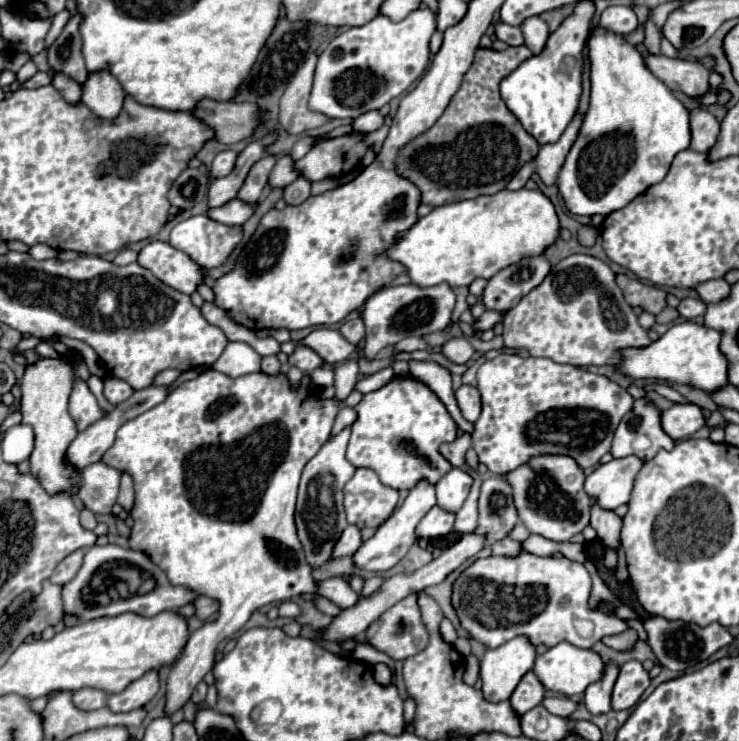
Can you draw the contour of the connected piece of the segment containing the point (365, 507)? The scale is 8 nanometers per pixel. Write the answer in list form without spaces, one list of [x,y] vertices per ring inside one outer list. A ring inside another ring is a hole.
[[[357,469],[345,485],[347,521],[357,527],[377,527],[391,517],[399,501],[399,493],[379,481],[371,469]]]

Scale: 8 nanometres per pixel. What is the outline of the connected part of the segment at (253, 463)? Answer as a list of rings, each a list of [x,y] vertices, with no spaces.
[[[207,371],[197,379],[179,383],[163,403],[119,427],[117,439],[105,451],[101,463],[113,465],[121,473],[129,473],[133,479],[135,507],[131,517],[135,525],[129,537],[131,549],[149,553],[151,561],[167,573],[171,585],[193,589],[219,603],[219,619],[215,623],[205,623],[191,633],[185,655],[181,653],[171,665],[165,715],[173,715],[191,699],[195,685],[215,663],[217,645],[223,639],[237,635],[253,611],[271,603],[289,601],[301,593],[321,593],[341,609],[357,603],[359,595],[341,577],[337,577],[337,587],[317,587],[311,577],[311,567],[305,563],[293,515],[303,467],[331,437],[331,427],[339,409],[345,405],[355,407],[361,397],[361,393],[351,393],[345,401],[321,401],[319,389],[311,387],[307,377],[303,377],[297,391],[291,391],[283,373],[249,373],[231,379],[225,373]]]

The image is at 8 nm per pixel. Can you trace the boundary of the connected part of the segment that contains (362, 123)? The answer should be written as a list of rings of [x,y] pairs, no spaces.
[[[369,111],[369,113],[363,113],[361,117],[357,117],[353,121],[353,129],[359,131],[359,133],[369,133],[369,131],[375,131],[383,125],[383,115],[379,111]]]

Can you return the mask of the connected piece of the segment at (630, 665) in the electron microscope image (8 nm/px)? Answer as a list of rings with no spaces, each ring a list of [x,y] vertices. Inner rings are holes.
[[[627,661],[625,665],[621,665],[619,679],[613,689],[611,707],[615,711],[633,707],[643,695],[643,691],[649,687],[649,683],[651,679],[649,679],[649,673],[643,669],[643,665],[639,661]]]

